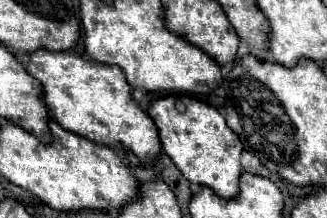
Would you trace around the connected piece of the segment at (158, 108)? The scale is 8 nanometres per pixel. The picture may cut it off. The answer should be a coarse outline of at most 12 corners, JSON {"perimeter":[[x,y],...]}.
{"perimeter":[[190,95],[150,103],[162,149],[188,181],[238,193],[242,143]]}

